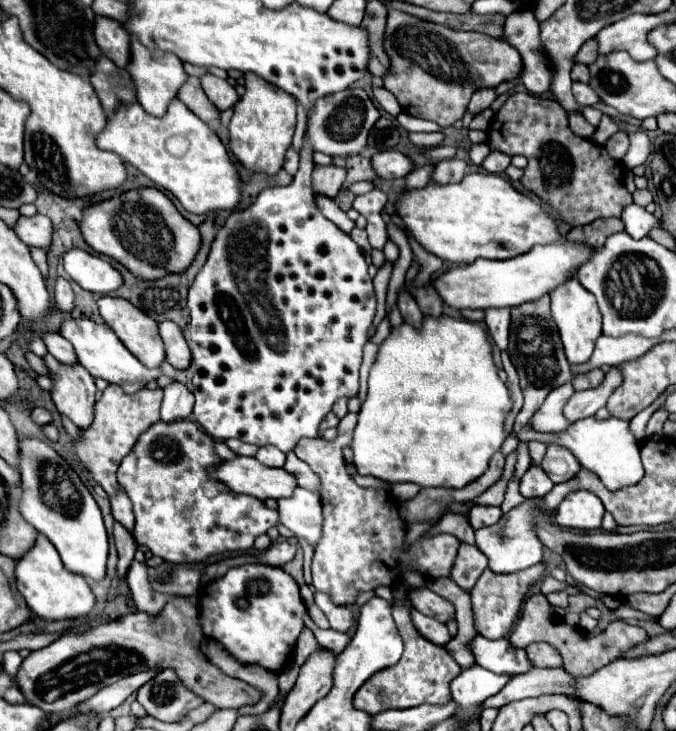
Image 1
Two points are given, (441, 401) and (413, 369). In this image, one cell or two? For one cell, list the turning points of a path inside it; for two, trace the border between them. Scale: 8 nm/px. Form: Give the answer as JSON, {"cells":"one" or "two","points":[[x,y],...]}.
{"cells":"one","points":[[423,387]]}

